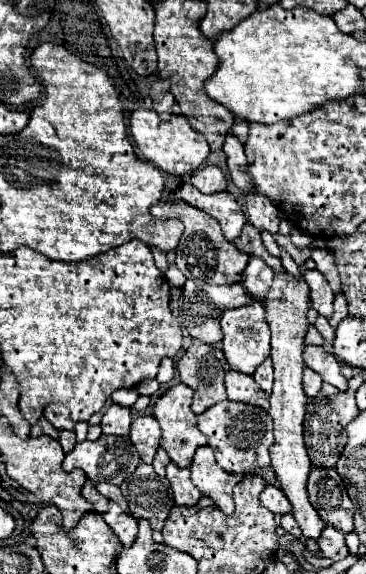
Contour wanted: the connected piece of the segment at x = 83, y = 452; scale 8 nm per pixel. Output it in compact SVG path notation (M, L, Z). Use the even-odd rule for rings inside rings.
M100 436L98 440L84 440L84 442L78 442L72 452L68 452L64 456L64 462L62 462L62 468L66 472L74 470L74 468L82 468L86 472L86 476L94 482L112 482L116 486L120 486L134 470L136 466L140 464L140 456L134 448L134 444L130 444L128 436Z

